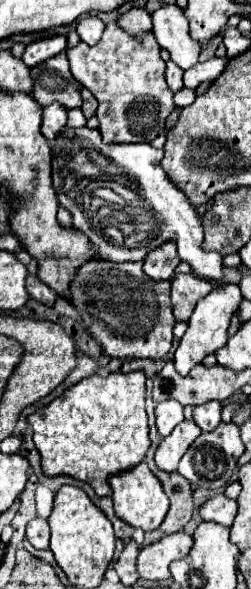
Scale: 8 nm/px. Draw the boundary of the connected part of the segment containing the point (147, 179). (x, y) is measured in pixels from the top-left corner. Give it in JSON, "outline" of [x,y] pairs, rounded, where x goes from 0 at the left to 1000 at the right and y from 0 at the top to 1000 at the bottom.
{"outline":[[[271,217],[239,221],[239,228],[199,241],[207,261],[207,309],[247,353],[287,363],[287,387],[327,394],[359,414],[375,418],[390,438],[438,445],[542,445],[566,441],[590,428],[629,421],[645,411],[701,407],[709,394],[733,387],[733,445],[765,452],[765,458],[797,472],[876,472],[884,435],[853,428],[805,424],[805,380],[773,350],[741,340],[741,333],[677,309],[661,292],[637,282],[645,255],[606,244],[422,244],[398,234],[382,217]]]}

